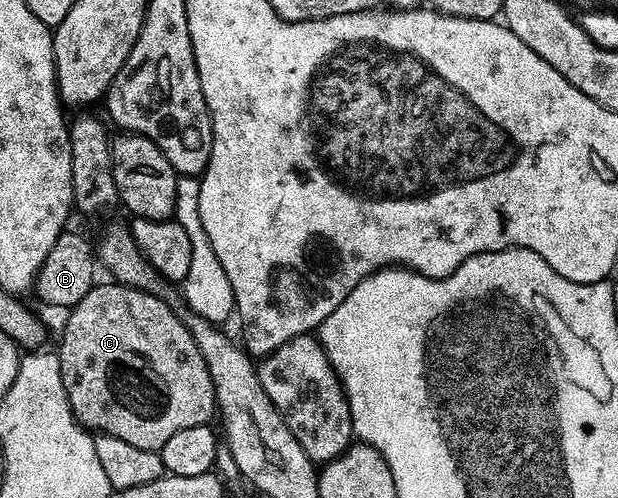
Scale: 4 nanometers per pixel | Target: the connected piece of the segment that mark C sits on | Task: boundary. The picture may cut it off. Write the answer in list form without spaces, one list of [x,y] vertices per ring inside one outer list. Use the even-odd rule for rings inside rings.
[[[95,284],[94,288],[88,291],[88,295],[84,295],[84,299],[80,299],[80,303],[76,303],[69,310],[70,318],[67,319],[66,326],[62,329],[62,342],[56,346],[56,352],[60,359],[60,375],[64,379],[64,391],[68,395],[68,403],[72,407],[74,418],[78,420],[83,429],[93,431],[98,435],[107,433],[116,439],[124,439],[124,443],[132,443],[132,447],[161,451],[164,443],[168,443],[168,439],[172,439],[172,435],[176,435],[176,431],[184,431],[184,427],[205,425],[211,420],[210,416],[215,416],[214,384],[210,378],[208,367],[204,363],[204,355],[200,355],[200,347],[196,347],[188,327],[184,327],[184,323],[180,323],[180,319],[169,305],[164,304],[159,297],[153,297],[151,293],[145,293],[127,285],[109,284]]]

